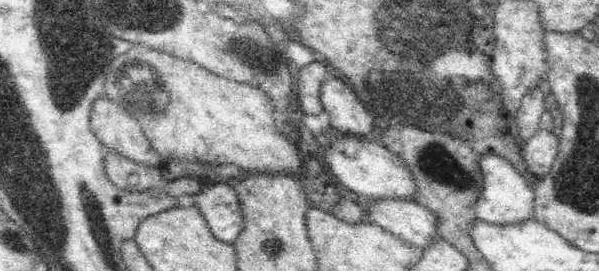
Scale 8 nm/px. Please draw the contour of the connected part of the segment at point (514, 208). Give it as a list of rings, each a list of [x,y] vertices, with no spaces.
[[[481,154],[479,166],[485,174],[485,184],[475,204],[477,220],[505,226],[505,224],[523,224],[523,220],[535,218],[535,186],[529,184],[529,180],[509,160],[503,160],[503,156],[495,154]]]

